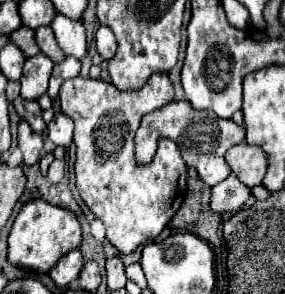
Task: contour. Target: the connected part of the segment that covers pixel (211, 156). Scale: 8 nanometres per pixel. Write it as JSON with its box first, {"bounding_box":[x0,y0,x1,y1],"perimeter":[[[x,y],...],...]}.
{"bounding_box":[135,101,245,187],"perimeter":[[[171,101],[169,105],[163,105],[161,109],[143,117],[143,121],[137,129],[137,135],[135,135],[137,161],[147,163],[149,159],[153,159],[157,149],[157,141],[161,137],[173,139],[179,145],[187,167],[195,167],[201,181],[205,181],[207,185],[213,187],[213,185],[221,183],[231,173],[231,169],[227,167],[225,153],[229,147],[245,141],[245,129],[235,125],[231,119],[217,117],[211,111],[197,111],[187,101]]]}

